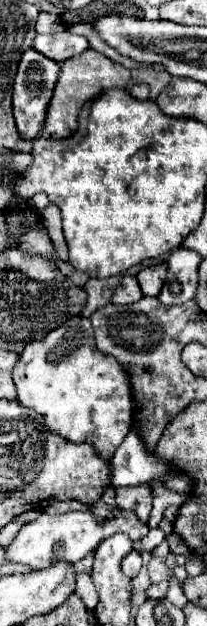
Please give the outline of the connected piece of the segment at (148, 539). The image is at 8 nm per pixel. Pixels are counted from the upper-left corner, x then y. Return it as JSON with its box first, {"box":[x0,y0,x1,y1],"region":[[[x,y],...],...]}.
{"box":[140,527,164,551],"region":[[[156,527],[156,529],[150,529],[150,533],[140,541],[140,545],[146,549],[146,551],[152,551],[152,549],[156,549],[162,541],[164,541],[164,531],[160,529],[160,527]]]}

